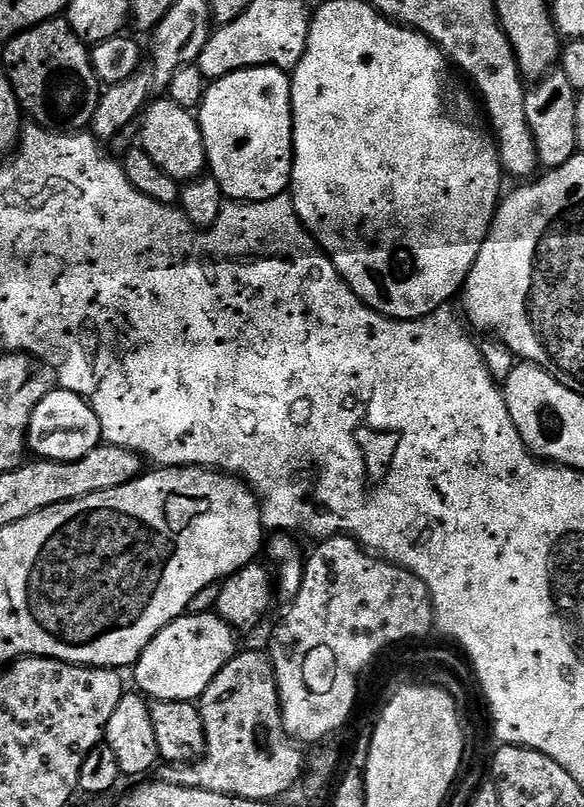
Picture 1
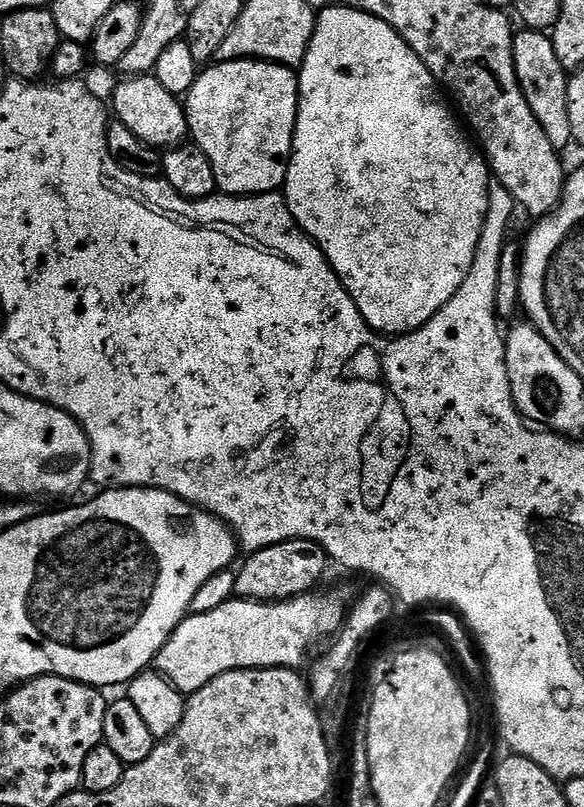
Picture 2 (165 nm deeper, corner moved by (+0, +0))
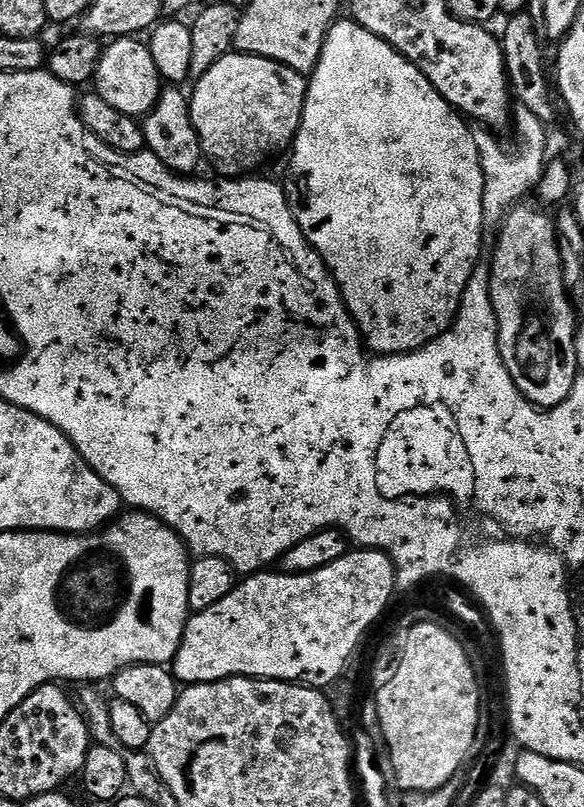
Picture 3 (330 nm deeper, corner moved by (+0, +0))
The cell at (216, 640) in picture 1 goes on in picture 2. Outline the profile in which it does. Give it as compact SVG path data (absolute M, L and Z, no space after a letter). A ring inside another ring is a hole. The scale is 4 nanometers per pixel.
M311 591L293 600L275 602L233 598L210 614L189 614L156 655L155 671L179 692L191 694L222 673L239 668L303 669L308 651L323 636L335 637L346 619L346 603L336 593L316 595Z

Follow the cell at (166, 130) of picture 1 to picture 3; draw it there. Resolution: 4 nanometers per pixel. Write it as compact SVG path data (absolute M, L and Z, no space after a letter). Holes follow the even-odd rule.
M116 38L112 44L100 54L100 64L94 77L94 91L114 110L122 110L122 114L143 118L160 101L162 81L158 74L158 66L154 66L154 54L150 54L147 43L140 38Z

